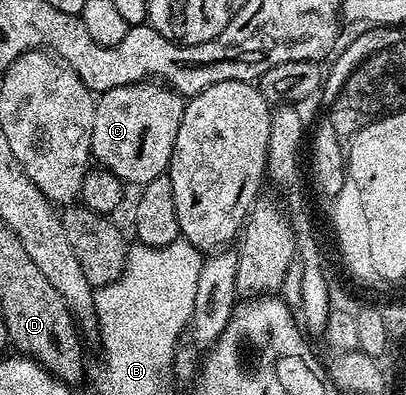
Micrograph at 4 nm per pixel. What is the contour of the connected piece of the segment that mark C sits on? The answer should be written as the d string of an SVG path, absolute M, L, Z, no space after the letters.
M155 81L111 88L95 101L91 155L124 184L140 187L168 170L186 102L176 90Z

